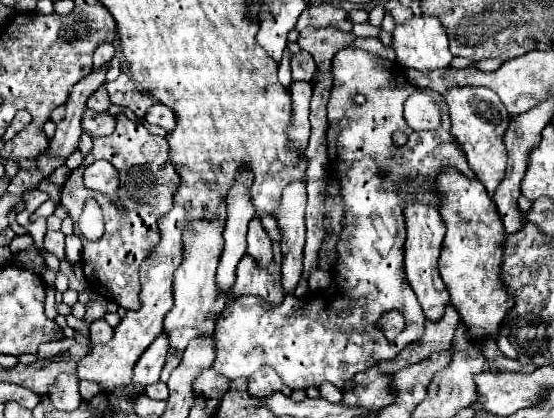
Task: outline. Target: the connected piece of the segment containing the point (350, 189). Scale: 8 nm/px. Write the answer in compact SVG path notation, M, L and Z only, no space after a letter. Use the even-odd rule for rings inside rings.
M345 48L339 50L333 58L333 94L329 96L327 106L327 150L329 150L329 174L339 174L339 190L345 202L345 218L343 230L337 242L339 260L335 264L335 272L331 272L331 284L325 290L309 292L305 298L295 298L287 294L279 306L265 306L263 298L257 296L241 296L225 314L221 314L217 322L217 358L213 368L229 380L249 378L261 366L271 366L285 386L291 390L321 386L323 382L331 382L339 390L345 388L353 380L353 374L375 366L381 360L395 358L405 346L417 342L425 330L425 314L413 294L411 288L405 288L405 268L403 268L403 244L405 244L405 218L403 210L411 199L424 204L431 204L440 210L441 195L437 191L437 174L445 166L453 166L455 170L463 170L469 178L475 178L473 170L469 170L467 160L461 148L449 140L437 140L435 148L435 130L415 132L407 126L403 118L403 102L417 92L413 84L407 82L405 72L397 70L394 61L379 57L365 50ZM367 94L367 102L363 106L353 104L351 96ZM395 130L405 130L409 134L409 142L405 148L397 148L391 140ZM387 310L399 310L405 316L405 330L389 342L383 332L375 330L373 322L381 318Z

